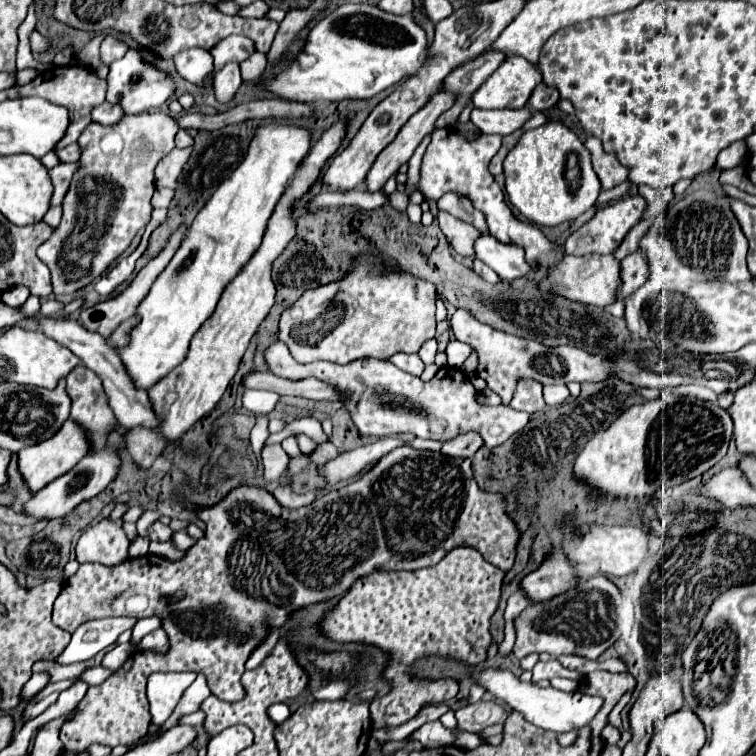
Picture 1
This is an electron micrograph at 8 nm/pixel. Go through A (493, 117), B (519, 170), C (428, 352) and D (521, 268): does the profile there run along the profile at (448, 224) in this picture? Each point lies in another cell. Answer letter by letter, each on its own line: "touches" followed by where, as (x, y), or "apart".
A: apart
B: apart
C: apart
D: touches (474, 244)

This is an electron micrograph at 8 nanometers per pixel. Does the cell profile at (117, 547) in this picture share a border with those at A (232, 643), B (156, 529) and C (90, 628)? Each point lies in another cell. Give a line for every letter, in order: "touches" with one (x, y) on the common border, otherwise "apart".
A: touches (103, 564)
B: apart
C: apart

